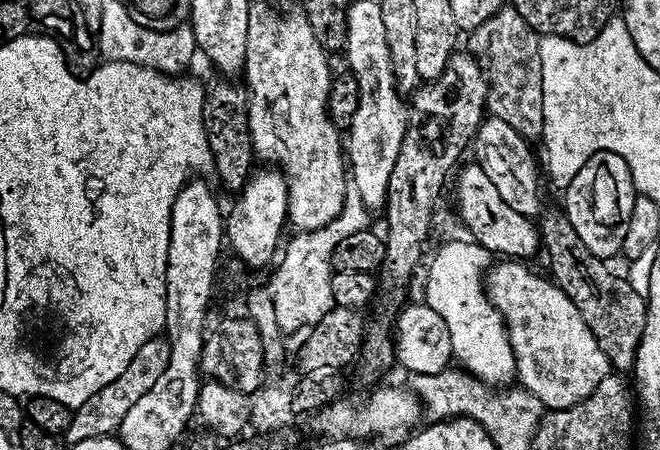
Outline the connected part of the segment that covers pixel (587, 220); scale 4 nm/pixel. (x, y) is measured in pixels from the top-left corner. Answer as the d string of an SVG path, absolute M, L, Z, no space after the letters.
M595 152L571 176L564 190L562 211L570 226L574 226L574 234L578 234L582 246L605 262L611 261L611 256L619 257L626 238L626 226L630 226L630 214L634 214L634 202L638 195L630 166L626 166L626 158L613 152Z

